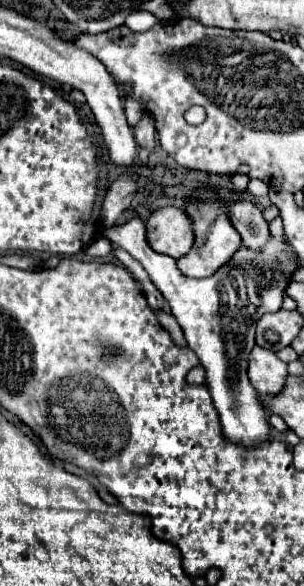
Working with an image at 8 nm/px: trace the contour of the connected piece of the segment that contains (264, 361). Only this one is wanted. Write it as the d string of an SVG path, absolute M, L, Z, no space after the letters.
M255 346L249 354L247 374L261 396L277 396L285 388L287 364L281 362L275 352Z

